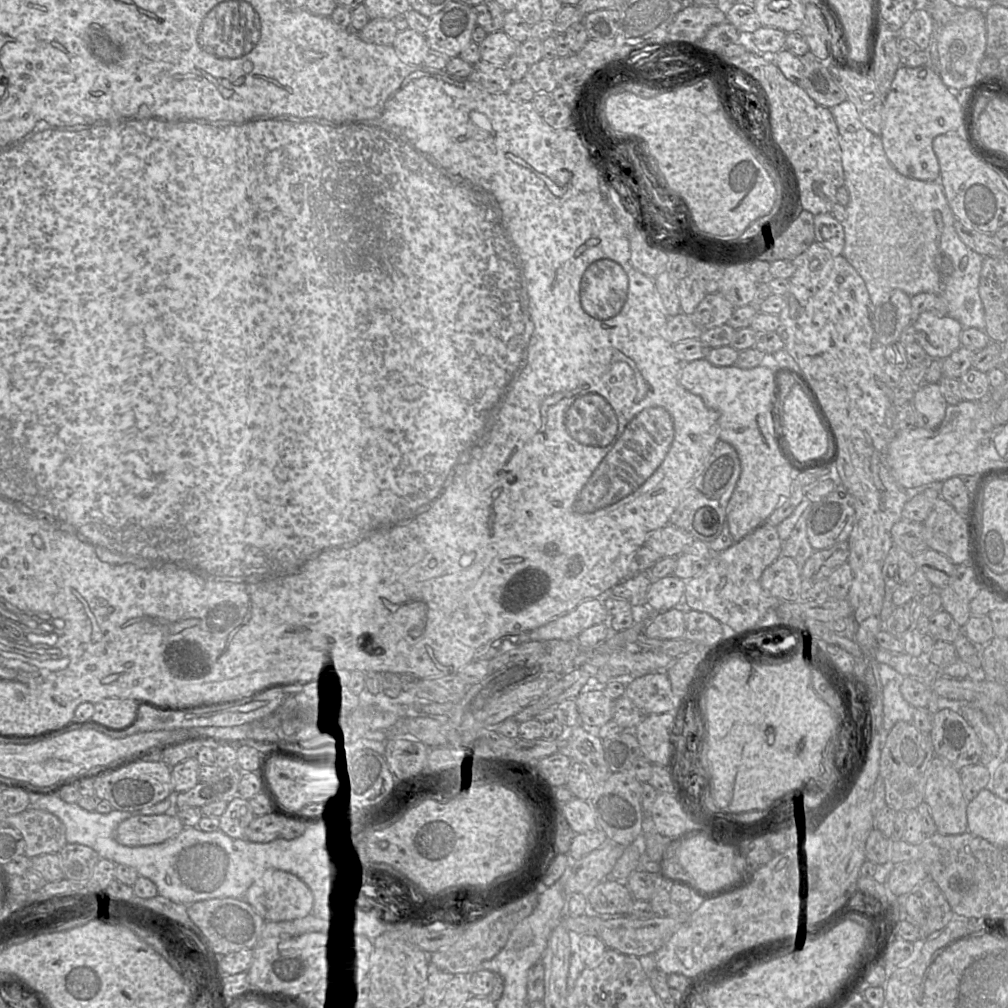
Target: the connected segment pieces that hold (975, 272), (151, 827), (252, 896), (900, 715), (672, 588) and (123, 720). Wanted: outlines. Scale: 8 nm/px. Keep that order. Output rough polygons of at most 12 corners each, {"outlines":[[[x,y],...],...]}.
{"outlines":[[[849,100],[842,256],[873,305],[932,293],[984,331],[984,257],[941,178],[900,174]],[[174,812],[134,816],[115,839],[128,847],[160,844],[184,825]],[[267,869],[244,900],[266,921],[304,918],[313,895],[293,874]],[[901,681],[883,687],[883,727],[912,723],[915,708],[903,698]],[[666,576],[651,582],[653,612],[682,606],[686,581]],[[104,699],[94,705],[91,721],[109,730],[126,729],[139,704]]]}

